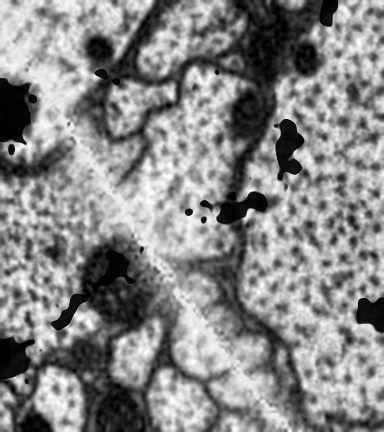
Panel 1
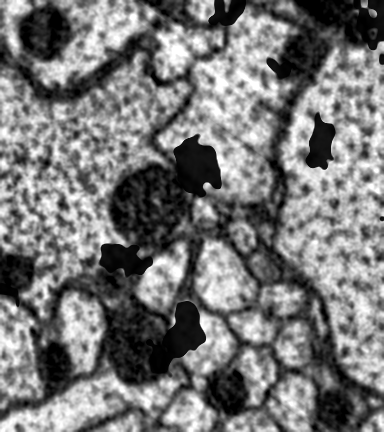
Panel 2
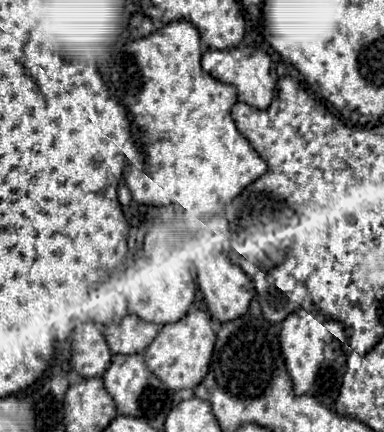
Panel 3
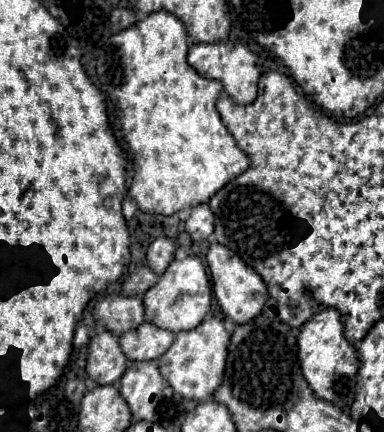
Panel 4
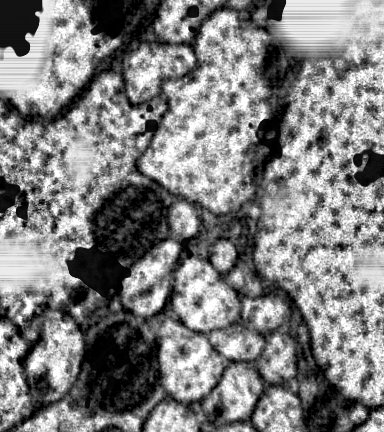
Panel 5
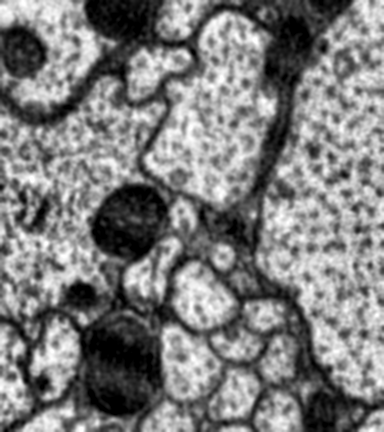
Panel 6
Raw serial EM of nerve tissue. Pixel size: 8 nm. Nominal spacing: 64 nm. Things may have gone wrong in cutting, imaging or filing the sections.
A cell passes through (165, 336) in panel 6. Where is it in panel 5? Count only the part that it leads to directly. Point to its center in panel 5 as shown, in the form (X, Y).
(190, 369)

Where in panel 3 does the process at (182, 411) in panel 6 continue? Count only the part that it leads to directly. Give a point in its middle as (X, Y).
(192, 421)

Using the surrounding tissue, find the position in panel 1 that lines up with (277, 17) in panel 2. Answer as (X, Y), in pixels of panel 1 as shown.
(228, 68)

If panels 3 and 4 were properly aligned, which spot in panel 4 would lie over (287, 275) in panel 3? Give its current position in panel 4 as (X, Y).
(284, 264)

